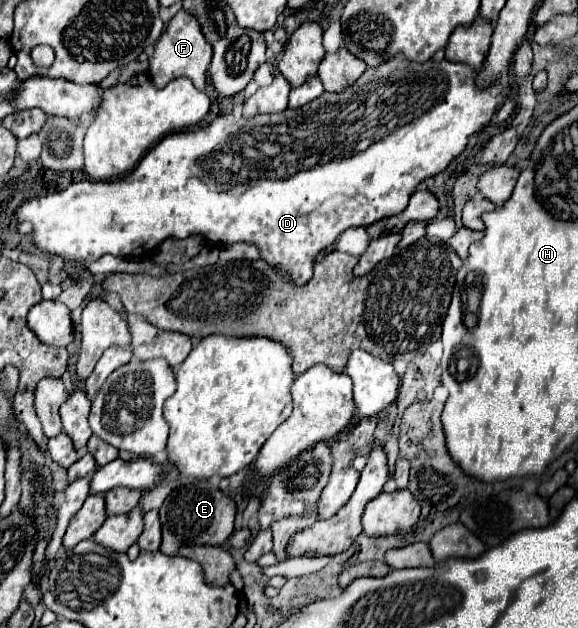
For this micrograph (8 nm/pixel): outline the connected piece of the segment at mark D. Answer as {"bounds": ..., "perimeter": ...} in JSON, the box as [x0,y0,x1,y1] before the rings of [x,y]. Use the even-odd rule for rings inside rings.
{"bounds":[16,56,508,284],"perimeter":[[[402,56],[392,58],[388,62],[384,62],[380,68],[368,68],[360,80],[356,80],[350,88],[346,88],[340,94],[328,94],[324,92],[322,98],[316,98],[314,102],[298,108],[298,110],[290,110],[286,108],[284,112],[278,114],[260,114],[254,118],[240,118],[236,120],[234,116],[222,116],[216,118],[212,124],[208,124],[206,128],[196,128],[196,130],[188,130],[188,132],[176,132],[176,134],[168,134],[166,138],[162,138],[162,142],[158,142],[144,158],[142,162],[136,166],[136,170],[132,174],[128,174],[122,180],[116,182],[72,182],[68,188],[60,190],[60,192],[50,192],[44,196],[34,196],[30,200],[24,200],[18,210],[16,210],[16,220],[20,224],[28,222],[32,226],[30,238],[32,244],[48,256],[60,256],[64,260],[74,260],[76,264],[84,264],[86,260],[98,260],[104,254],[112,254],[118,258],[126,258],[126,256],[150,256],[154,252],[154,248],[166,240],[168,236],[174,238],[186,238],[192,234],[200,234],[204,236],[208,242],[212,244],[234,244],[234,242],[252,242],[260,248],[260,256],[280,268],[292,282],[296,284],[306,284],[312,278],[312,264],[314,264],[314,256],[324,250],[326,246],[330,246],[346,228],[350,226],[368,226],[376,220],[394,216],[398,212],[402,212],[408,204],[410,194],[414,192],[414,188],[428,176],[434,176],[438,172],[442,172],[452,158],[456,158],[464,146],[470,134],[482,130],[492,114],[496,112],[496,108],[504,102],[508,86],[496,82],[494,86],[486,88],[486,90],[476,90],[474,88],[474,76],[476,72],[470,70],[466,64],[454,64],[448,60],[442,62],[424,62],[424,64],[410,64],[406,62]]]}

